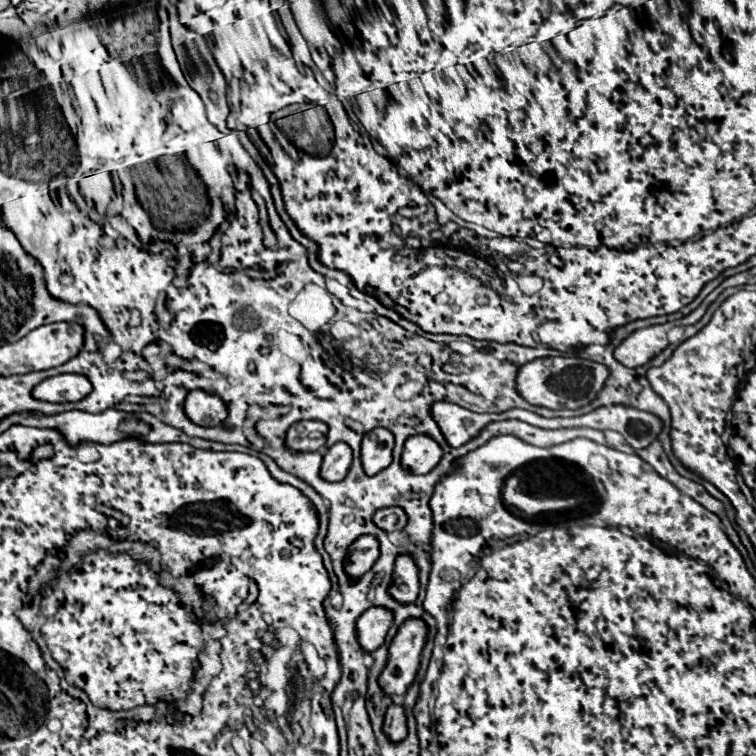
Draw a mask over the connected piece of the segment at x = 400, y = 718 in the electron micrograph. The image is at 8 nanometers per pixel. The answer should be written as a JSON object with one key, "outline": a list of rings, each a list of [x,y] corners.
{"outline":[[[391,704],[385,722],[383,722],[383,732],[389,742],[401,742],[407,736],[407,720],[405,720],[405,710],[401,704]]]}

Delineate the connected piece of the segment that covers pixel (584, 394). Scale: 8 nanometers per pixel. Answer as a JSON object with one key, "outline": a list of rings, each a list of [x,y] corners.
{"outline":[[[539,358],[529,364],[521,366],[521,372],[517,374],[517,392],[521,392],[521,398],[535,406],[545,408],[581,408],[587,406],[603,388],[605,380],[609,378],[609,370],[603,364],[583,360],[583,358]]]}

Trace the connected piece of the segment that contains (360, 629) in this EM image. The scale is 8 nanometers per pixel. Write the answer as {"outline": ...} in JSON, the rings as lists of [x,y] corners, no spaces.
{"outline":[[[373,606],[367,612],[363,612],[355,622],[357,642],[361,646],[361,652],[371,654],[379,646],[383,646],[385,634],[387,634],[391,622],[393,622],[393,616],[391,616],[391,612],[387,608]]]}

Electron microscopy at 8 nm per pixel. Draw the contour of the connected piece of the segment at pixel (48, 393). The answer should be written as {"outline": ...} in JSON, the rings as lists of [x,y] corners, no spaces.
{"outline":[[[61,374],[43,380],[33,388],[33,398],[43,400],[43,402],[55,402],[55,404],[65,404],[65,402],[77,402],[85,398],[93,390],[91,382],[81,376],[81,374]]]}

